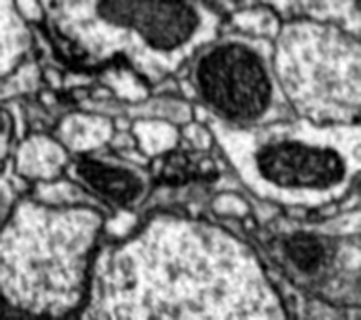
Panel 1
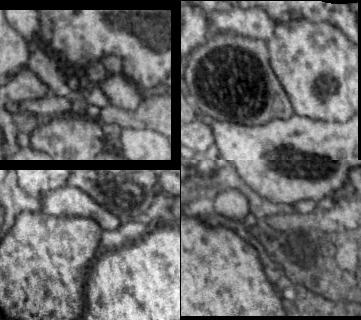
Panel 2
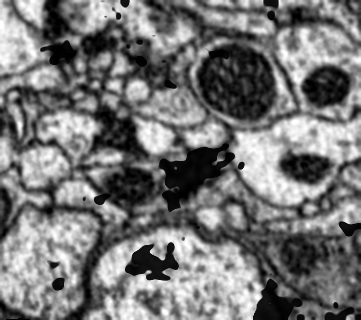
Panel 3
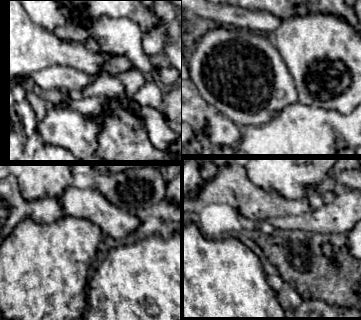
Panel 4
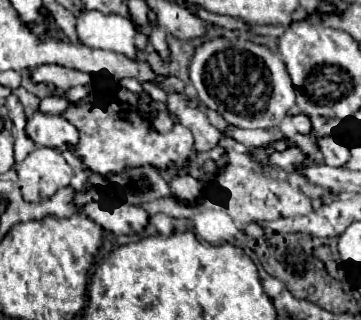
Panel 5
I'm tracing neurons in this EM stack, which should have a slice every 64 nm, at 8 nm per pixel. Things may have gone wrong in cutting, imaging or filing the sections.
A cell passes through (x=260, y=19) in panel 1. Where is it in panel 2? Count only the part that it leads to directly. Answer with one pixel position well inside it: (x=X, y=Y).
(x=246, y=22)

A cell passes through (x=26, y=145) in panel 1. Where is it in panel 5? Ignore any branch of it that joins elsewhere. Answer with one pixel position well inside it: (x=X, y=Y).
(x=45, y=170)

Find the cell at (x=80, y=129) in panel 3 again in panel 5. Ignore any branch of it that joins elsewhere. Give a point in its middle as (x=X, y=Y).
(x=49, y=131)

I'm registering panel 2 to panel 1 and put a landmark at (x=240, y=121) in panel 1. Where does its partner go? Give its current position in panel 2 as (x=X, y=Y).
(x=236, y=121)

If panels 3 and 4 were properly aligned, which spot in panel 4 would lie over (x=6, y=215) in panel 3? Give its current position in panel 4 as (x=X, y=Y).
(x=5, y=221)

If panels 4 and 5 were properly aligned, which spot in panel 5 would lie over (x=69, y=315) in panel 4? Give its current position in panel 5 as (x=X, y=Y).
(x=70, y=309)

